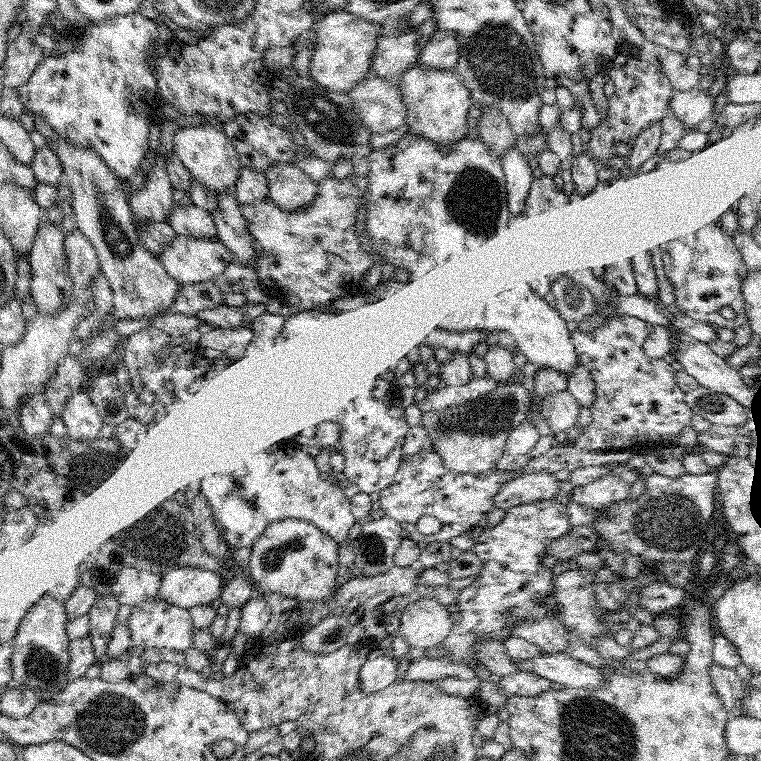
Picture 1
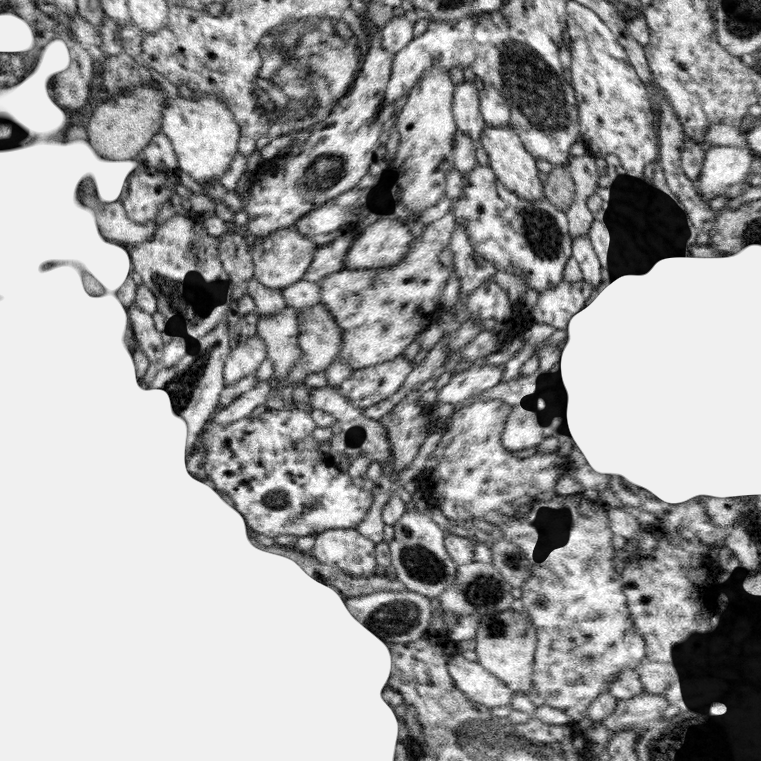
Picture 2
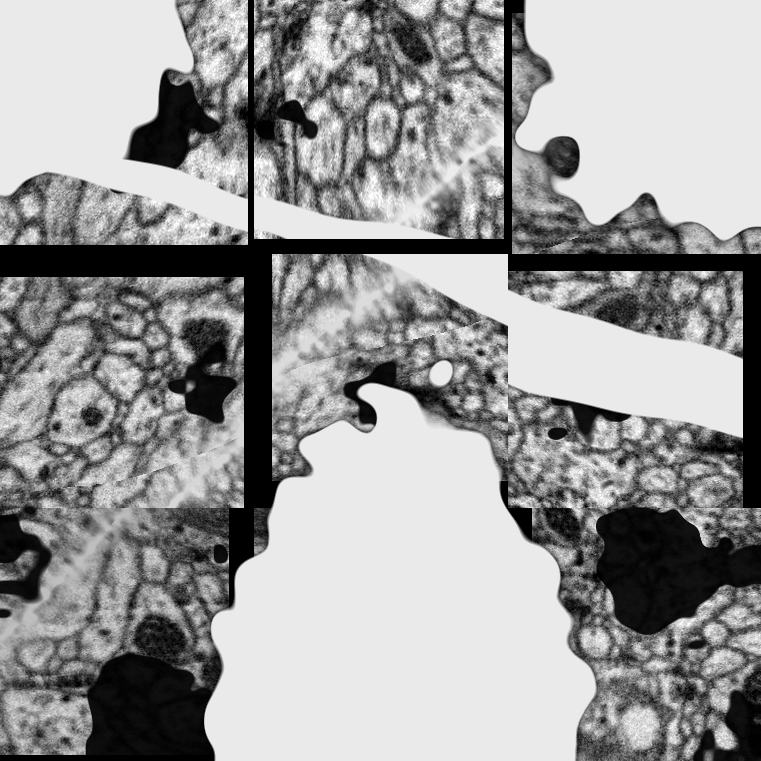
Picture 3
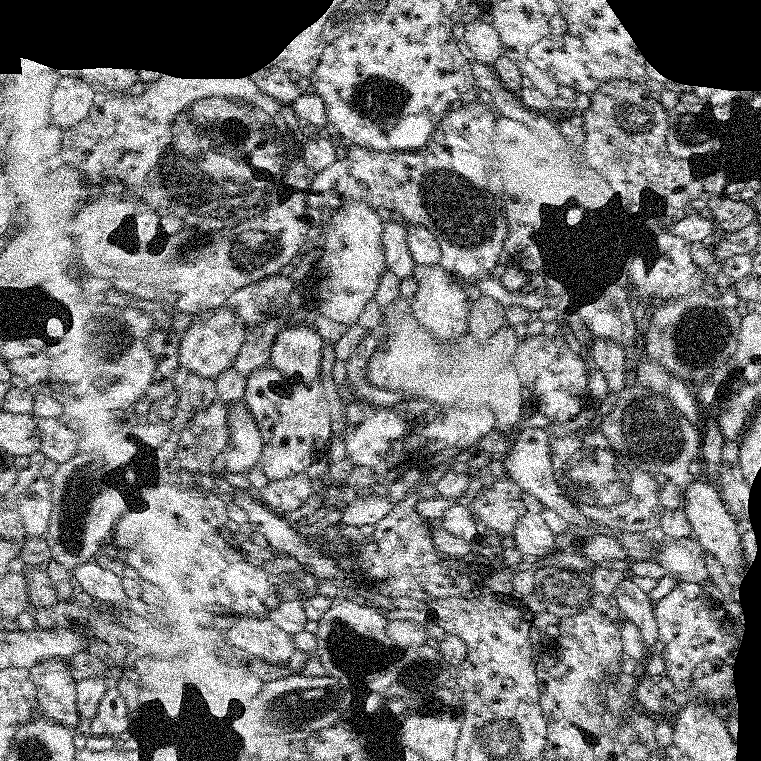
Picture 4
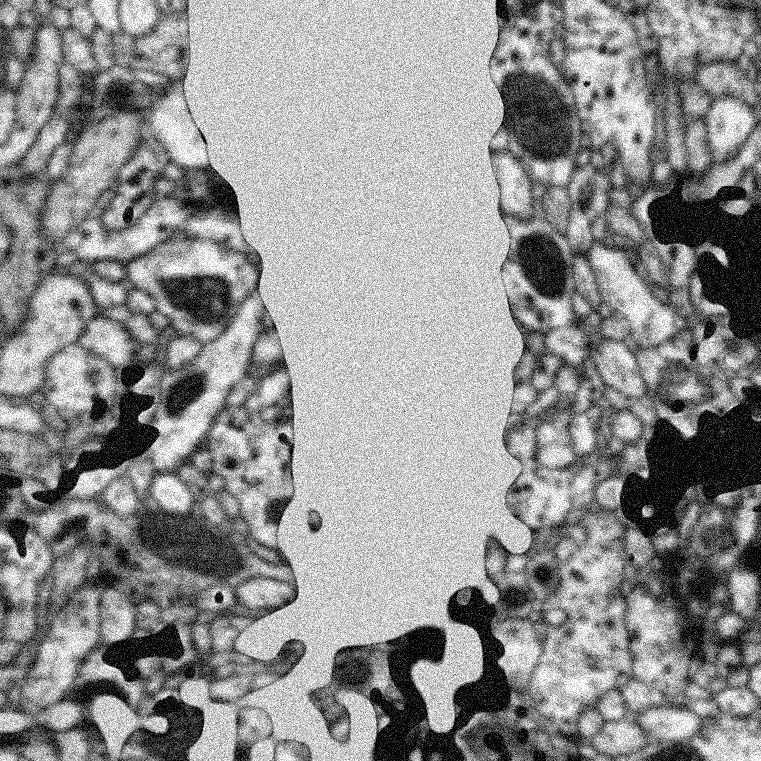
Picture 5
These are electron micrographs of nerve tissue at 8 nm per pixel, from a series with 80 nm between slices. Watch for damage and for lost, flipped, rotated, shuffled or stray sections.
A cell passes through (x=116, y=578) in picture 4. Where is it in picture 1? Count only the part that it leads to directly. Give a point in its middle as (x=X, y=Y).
(x=82, y=418)

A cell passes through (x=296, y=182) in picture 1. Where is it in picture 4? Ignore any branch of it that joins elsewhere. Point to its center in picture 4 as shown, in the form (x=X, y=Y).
(x=294, y=350)

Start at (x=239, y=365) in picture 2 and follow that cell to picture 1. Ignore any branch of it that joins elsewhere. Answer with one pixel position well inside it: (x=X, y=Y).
(x=195, y=260)

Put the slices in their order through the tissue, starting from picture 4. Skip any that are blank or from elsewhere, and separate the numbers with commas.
4, 2, 5, 3, 1

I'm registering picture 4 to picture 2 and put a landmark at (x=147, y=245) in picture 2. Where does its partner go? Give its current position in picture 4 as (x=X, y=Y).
(x=47, y=360)

